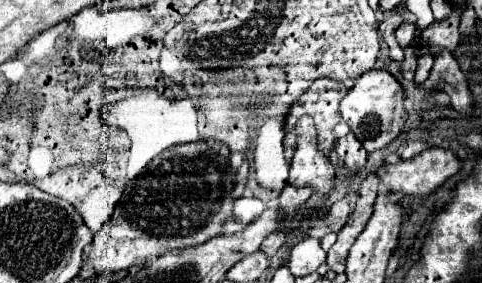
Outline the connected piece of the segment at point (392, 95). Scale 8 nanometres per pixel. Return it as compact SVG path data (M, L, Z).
M369 70L341 100L341 116L367 152L385 148L399 136L407 120L407 112L403 108L403 88L387 70Z

